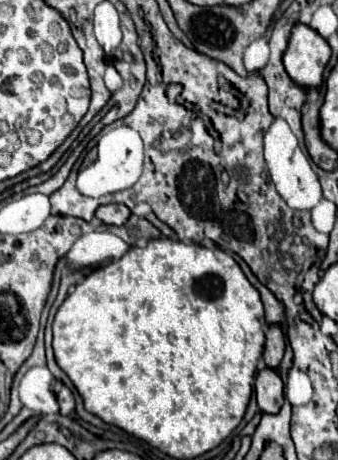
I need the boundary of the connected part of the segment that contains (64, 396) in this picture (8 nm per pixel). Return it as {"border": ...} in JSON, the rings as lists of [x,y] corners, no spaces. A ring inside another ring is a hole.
{"border":[[[63,389],[59,393],[59,407],[61,407],[63,415],[69,415],[75,411],[75,399],[73,399],[73,393],[69,389]]]}

